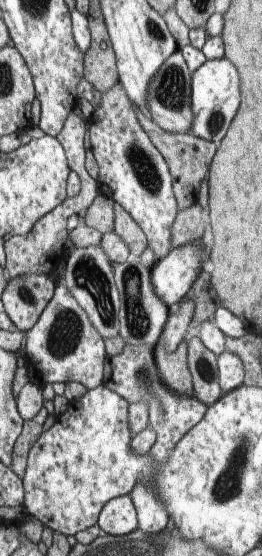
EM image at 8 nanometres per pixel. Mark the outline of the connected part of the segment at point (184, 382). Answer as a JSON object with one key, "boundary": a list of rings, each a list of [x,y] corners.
{"boundary":[[[184,339],[176,351],[166,351],[164,343],[158,342],[154,358],[162,383],[180,395],[193,397],[193,377],[188,367],[188,341]]]}

